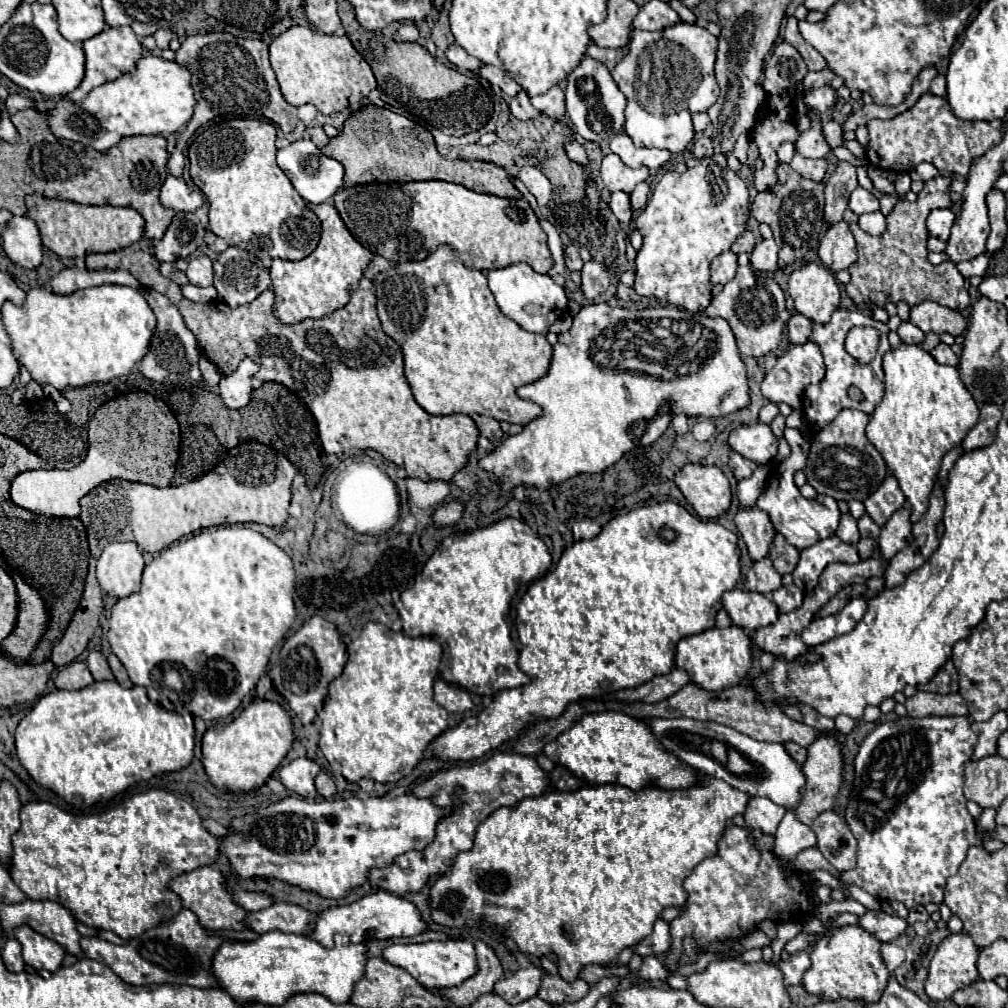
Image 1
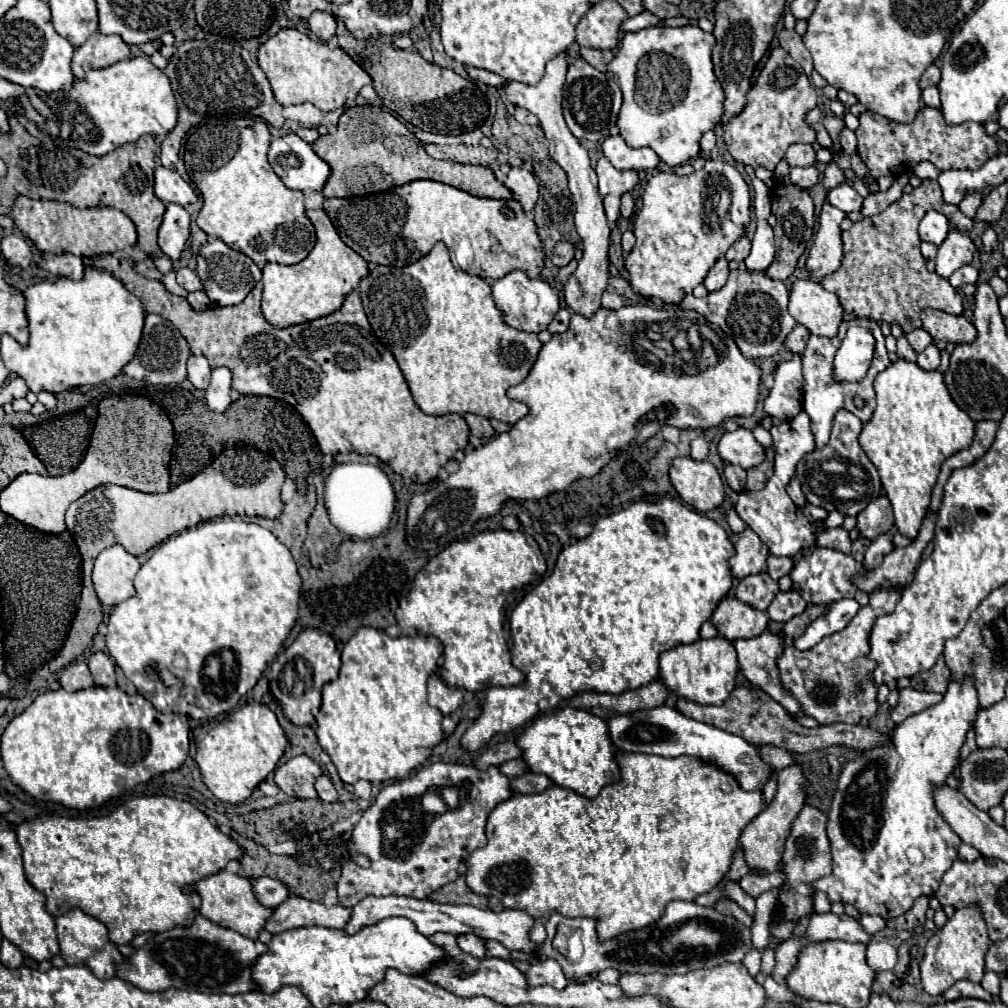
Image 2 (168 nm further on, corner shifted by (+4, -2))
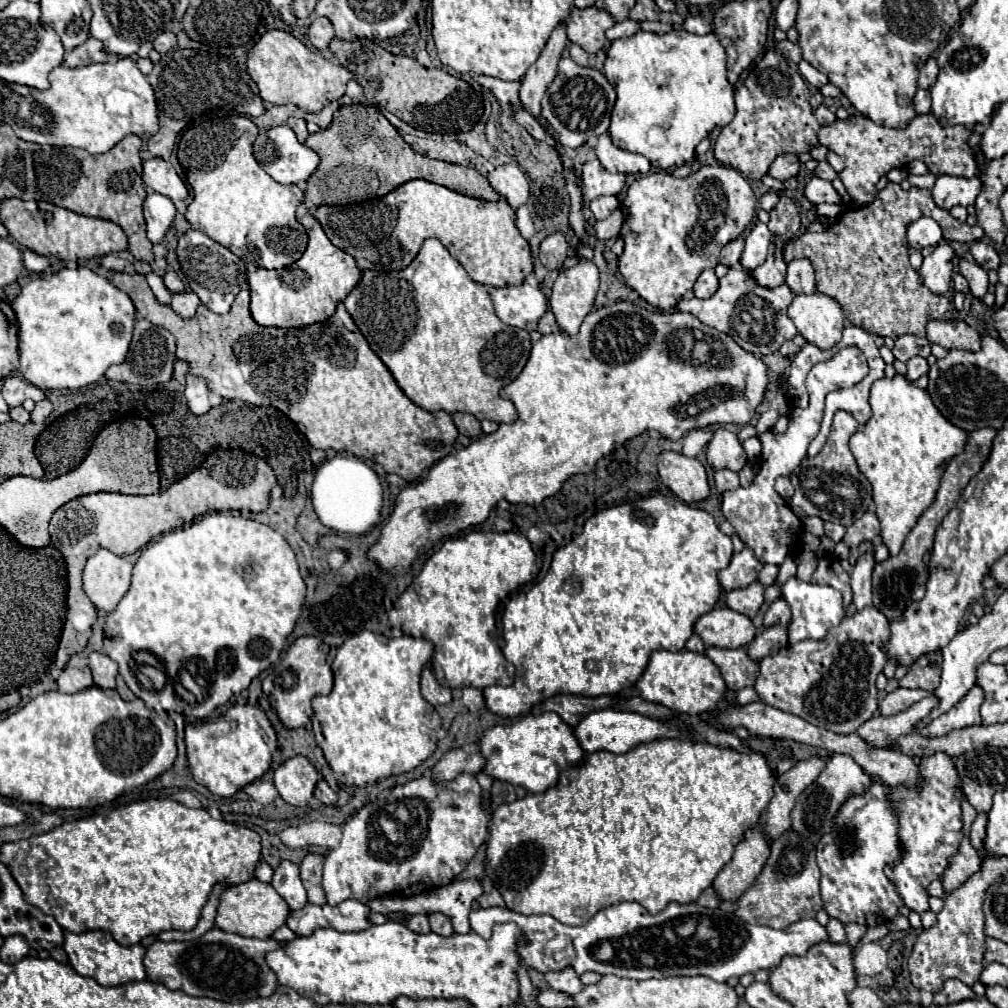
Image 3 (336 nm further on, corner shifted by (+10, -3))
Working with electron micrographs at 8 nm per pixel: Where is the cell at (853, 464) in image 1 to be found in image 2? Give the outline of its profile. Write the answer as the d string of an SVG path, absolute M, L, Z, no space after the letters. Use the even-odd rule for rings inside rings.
M839 410L833 422L833 430L831 430L831 440L825 448L815 450L811 454L807 454L799 464L797 464L797 472L795 478L801 482L803 494L807 498L809 504L813 506L821 506L827 512L839 510L845 516L857 516L857 512L863 508L859 502L839 502L833 500L831 496L821 494L821 488L833 488L839 484L849 484L851 488L855 488L855 492L881 492L881 484L879 484L879 474L875 470L875 466L869 462L867 454L861 450L857 438L861 434L861 420L851 414L849 410Z

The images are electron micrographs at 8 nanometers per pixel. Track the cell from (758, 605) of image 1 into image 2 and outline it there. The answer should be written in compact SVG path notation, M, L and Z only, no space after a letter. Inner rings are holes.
M727 596L719 602L717 610L713 612L711 624L725 640L737 640L737 638L747 640L765 632L769 624L769 616L767 612L743 604L735 596Z

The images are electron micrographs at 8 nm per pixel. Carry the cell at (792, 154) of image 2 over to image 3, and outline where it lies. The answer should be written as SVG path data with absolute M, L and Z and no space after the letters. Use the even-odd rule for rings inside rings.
M783 153L783 155L779 155L773 163L771 163L771 167L769 167L769 175L771 177L775 177L775 179L779 179L779 181L785 181L787 177L793 177L793 175L797 175L799 173L799 157L797 155L793 155L793 153Z

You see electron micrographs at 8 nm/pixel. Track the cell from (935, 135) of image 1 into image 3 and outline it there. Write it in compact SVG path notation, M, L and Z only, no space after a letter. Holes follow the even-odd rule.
M933 113L917 115L905 129L889 129L883 125L873 123L871 119L851 117L851 119L837 119L835 123L821 127L819 143L835 151L843 161L845 169L839 173L845 189L859 201L859 205L867 205L877 197L877 181L887 175L891 169L905 167L911 161L923 161L933 175L957 175L957 177L973 177L979 173L975 153L969 145L971 131L965 125L955 127L941 127Z

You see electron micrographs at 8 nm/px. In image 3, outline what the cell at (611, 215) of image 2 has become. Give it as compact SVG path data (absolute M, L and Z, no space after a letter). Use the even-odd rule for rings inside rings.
M597 197L589 203L589 209L597 221L607 219L613 213L613 209L617 209L617 207L619 207L617 197Z

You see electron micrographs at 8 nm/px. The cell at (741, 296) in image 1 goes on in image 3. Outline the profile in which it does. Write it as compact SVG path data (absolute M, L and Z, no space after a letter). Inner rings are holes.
M731 267L727 275L721 279L719 289L715 291L713 297L709 299L693 297L689 301L683 299L677 303L677 309L695 315L705 325L721 333L727 333L745 351L763 357L775 353L783 345L783 341L791 339L797 333L793 321L787 317L787 307L791 305L791 301L793 301L793 291L787 285L767 289L757 285L757 281L741 267Z

